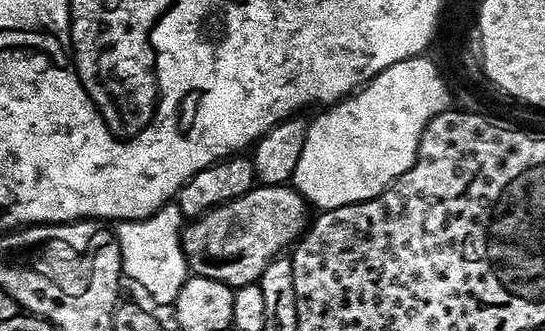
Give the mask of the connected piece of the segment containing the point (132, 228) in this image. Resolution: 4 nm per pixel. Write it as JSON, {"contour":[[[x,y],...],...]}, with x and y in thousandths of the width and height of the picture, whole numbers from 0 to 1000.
{"contour":[[[308,610],[270,659],[213,674],[207,695],[220,749],[224,825],[255,858],[288,918],[317,921],[328,870],[347,837],[332,737],[338,671],[332,631],[321,610]]]}

